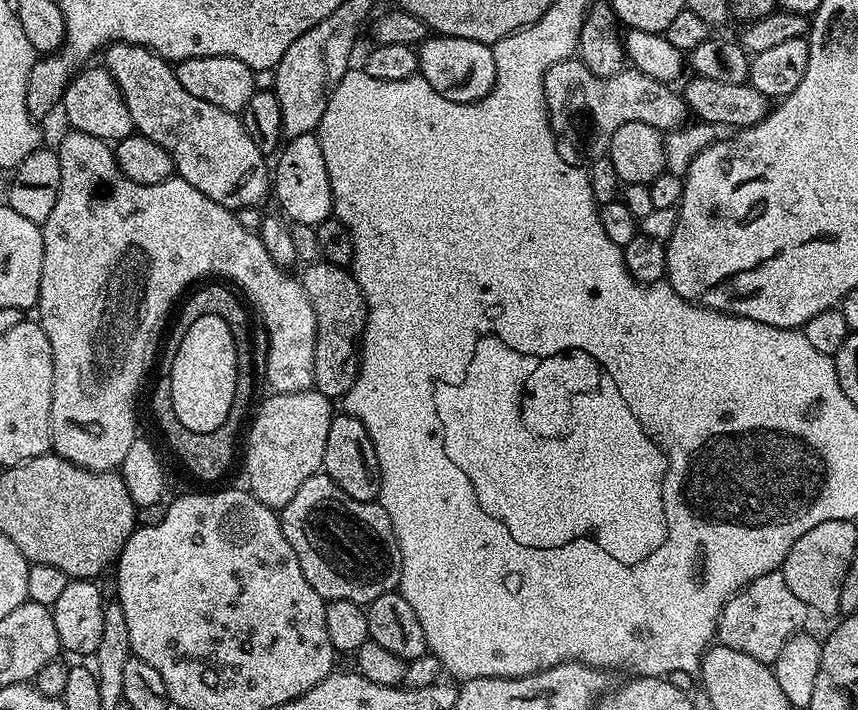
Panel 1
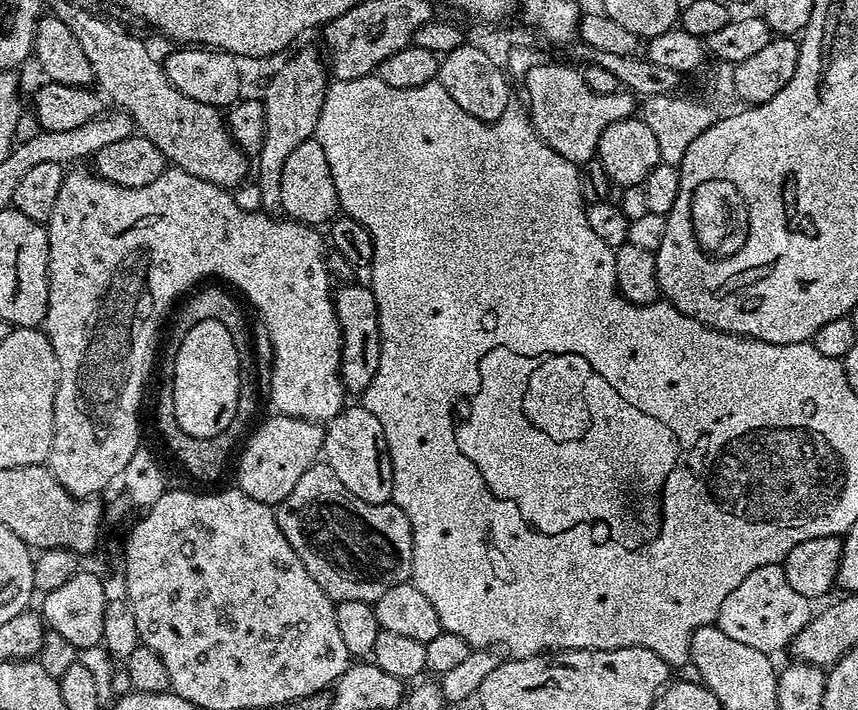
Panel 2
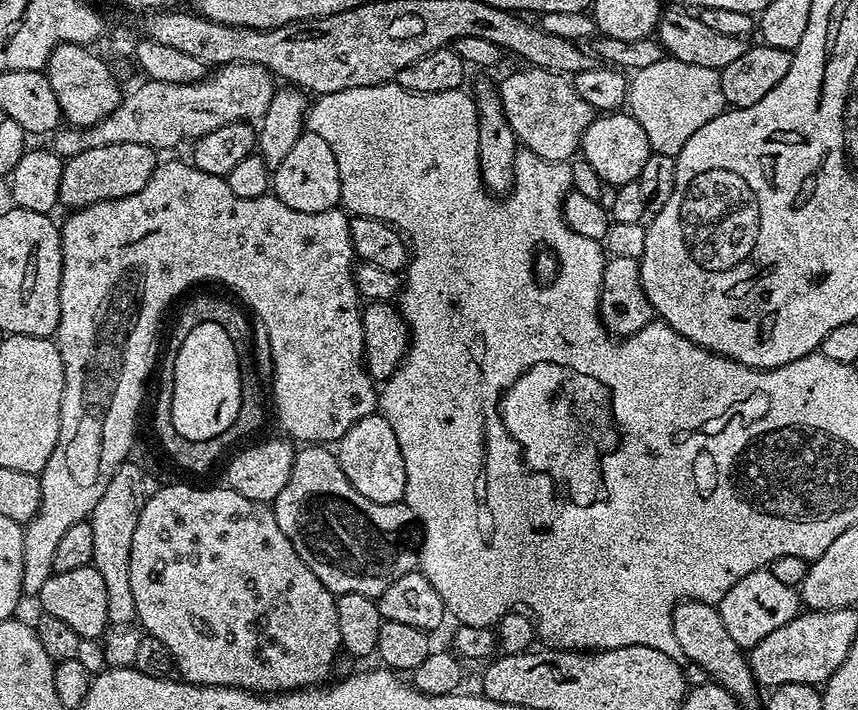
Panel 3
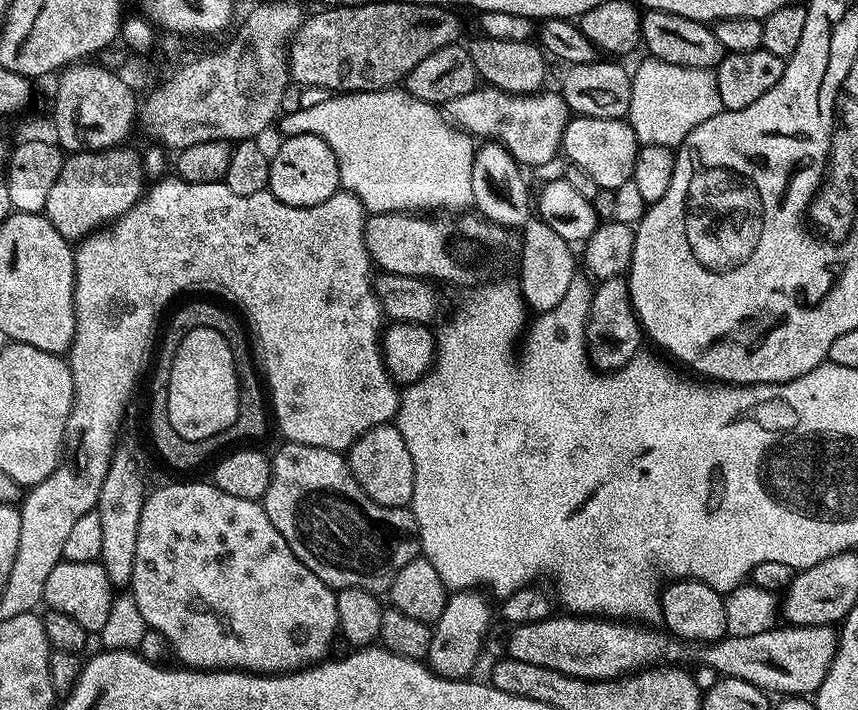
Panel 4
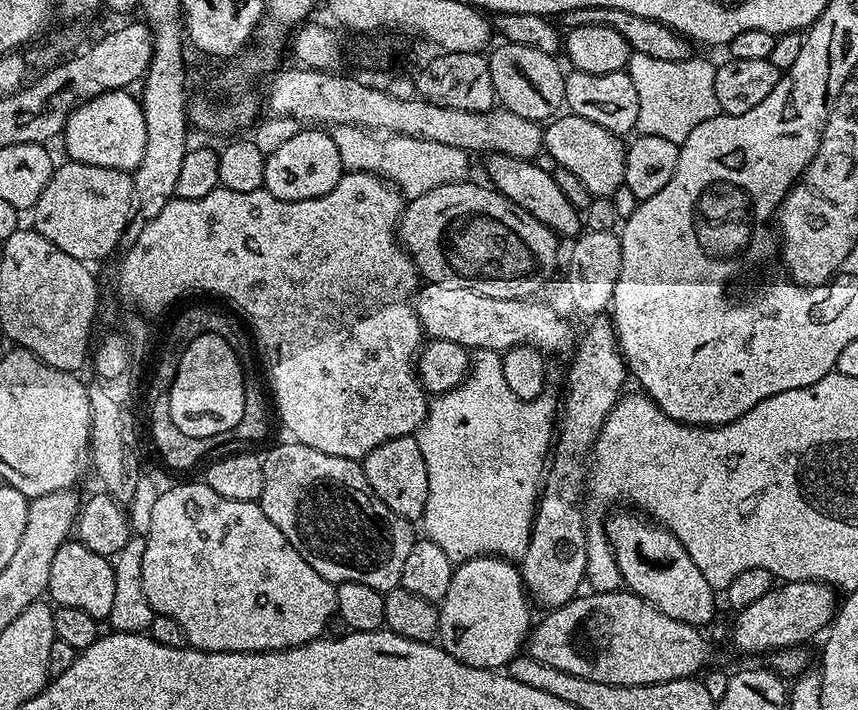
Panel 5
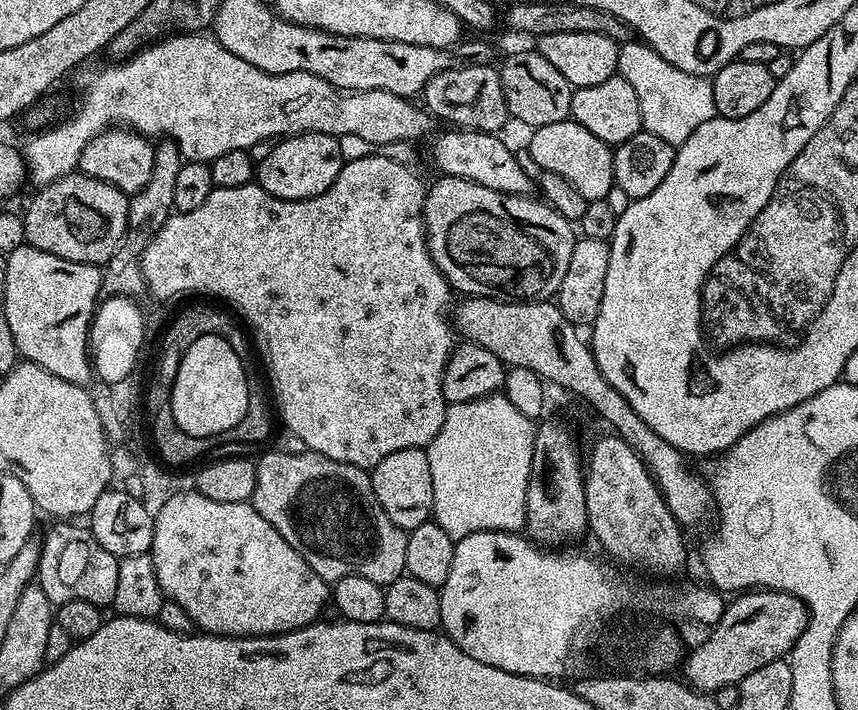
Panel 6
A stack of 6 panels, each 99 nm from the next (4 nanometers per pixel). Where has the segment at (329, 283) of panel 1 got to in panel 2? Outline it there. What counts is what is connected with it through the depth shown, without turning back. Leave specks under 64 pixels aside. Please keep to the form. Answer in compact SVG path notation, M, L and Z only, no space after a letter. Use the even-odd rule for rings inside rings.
M360 282L341 283L334 292L336 317L340 323L340 381L344 383L345 393L362 394L370 386L370 378L378 370L380 357L380 327L378 326L378 306L371 287L360 285Z

